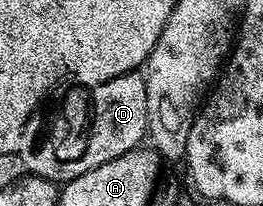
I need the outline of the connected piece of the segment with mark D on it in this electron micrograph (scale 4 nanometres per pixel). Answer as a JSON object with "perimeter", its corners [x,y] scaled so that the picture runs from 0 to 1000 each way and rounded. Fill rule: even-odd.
{"perimeter":[[[532,345],[487,350],[475,369],[422,379],[403,408],[373,408],[365,422],[369,641],[354,641],[354,699],[338,699],[338,738],[323,738],[293,796],[247,796],[247,816],[217,816],[217,777],[202,777],[202,796],[186,796],[186,816],[202,816],[202,835],[186,835],[194,879],[259,883],[300,864],[300,845],[331,845],[331,825],[361,825],[361,806],[392,806],[392,786],[422,786],[422,767],[483,748],[555,675],[567,617],[548,364]]]}

